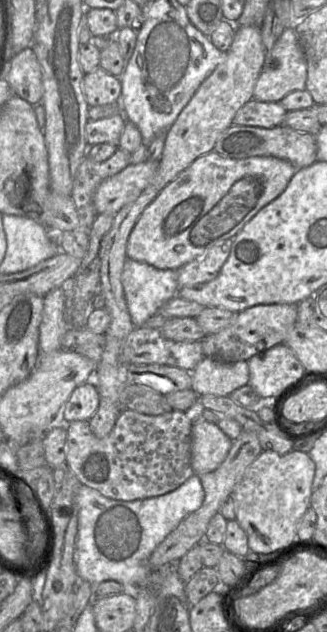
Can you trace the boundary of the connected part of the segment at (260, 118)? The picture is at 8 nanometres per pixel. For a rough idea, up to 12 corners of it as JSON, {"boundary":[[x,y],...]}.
{"boundary":[[251,99],[233,124],[273,128],[287,110],[280,102]]}

